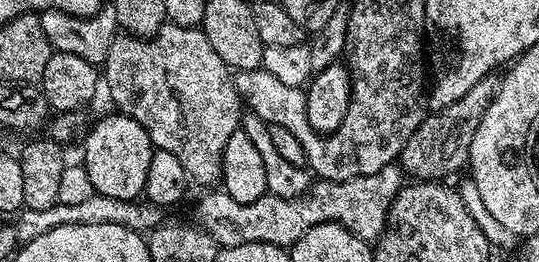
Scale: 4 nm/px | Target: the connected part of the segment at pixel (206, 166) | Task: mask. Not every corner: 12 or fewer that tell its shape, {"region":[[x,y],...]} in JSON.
{"region":[[200,28],[119,33],[104,86],[187,179],[221,183],[244,107]]}

